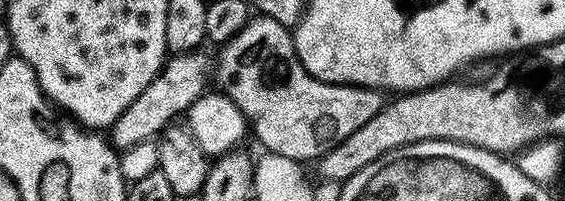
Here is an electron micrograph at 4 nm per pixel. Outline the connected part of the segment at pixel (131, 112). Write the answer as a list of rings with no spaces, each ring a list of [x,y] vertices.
[[[195,50],[193,52],[186,52],[184,54],[175,54],[171,55],[162,70],[156,77],[153,78],[152,82],[148,84],[146,88],[141,92],[140,96],[136,98],[128,106],[124,113],[113,123],[108,132],[108,138],[111,142],[111,145],[117,151],[126,150],[128,147],[131,147],[132,144],[149,141],[154,137],[157,137],[158,134],[162,132],[175,118],[178,117],[197,100],[201,94],[205,93],[207,89],[208,74],[212,72],[212,62],[210,62],[206,55],[202,54],[203,51]]]

